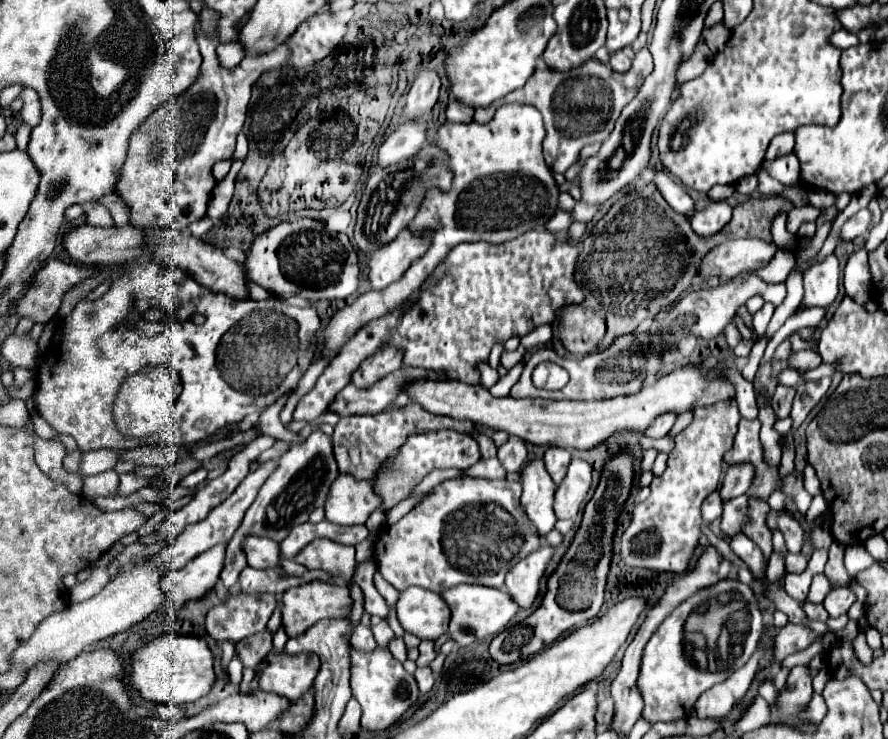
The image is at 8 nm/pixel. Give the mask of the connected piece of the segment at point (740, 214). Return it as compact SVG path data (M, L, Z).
M752 197L734 207L730 223L724 227L728 237L758 237L770 241L770 221L778 211L790 211L794 205L782 197Z

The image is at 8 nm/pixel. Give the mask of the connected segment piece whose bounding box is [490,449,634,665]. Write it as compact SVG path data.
M620 449L620 453L614 459L608 459L604 463L598 487L592 499L586 503L582 523L568 551L558 563L556 571L548 577L548 587L538 609L530 617L526 617L522 623L518 623L514 631L500 633L492 639L490 657L494 661L508 665L508 663L516 663L518 659L526 659L538 653L540 649L544 649L546 645L554 643L568 629L580 627L598 615L604 603L604 589L606 589L606 577L610 571L618 517L626 501L630 499L632 485L634 485L634 455L630 453L630 449Z

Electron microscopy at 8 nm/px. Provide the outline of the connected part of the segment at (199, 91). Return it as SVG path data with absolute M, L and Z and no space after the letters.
M198 19L194 35L204 57L200 77L182 95L172 97L152 111L146 123L130 137L116 193L128 205L130 223L134 227L174 227L186 231L188 223L200 221L206 215L210 191L216 185L212 165L222 159L232 159L234 155L236 137L246 119L252 83L262 71L280 67L290 57L286 45L278 45L262 57L246 55L240 67L226 69L218 61L216 45L202 35Z

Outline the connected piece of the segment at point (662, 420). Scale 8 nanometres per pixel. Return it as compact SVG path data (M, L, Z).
M674 413L658 415L658 419L654 419L654 425L650 425L650 427L644 431L644 435L646 435L646 437L654 437L654 439L664 437L664 435L672 429L674 421L676 421L676 415L674 415Z

